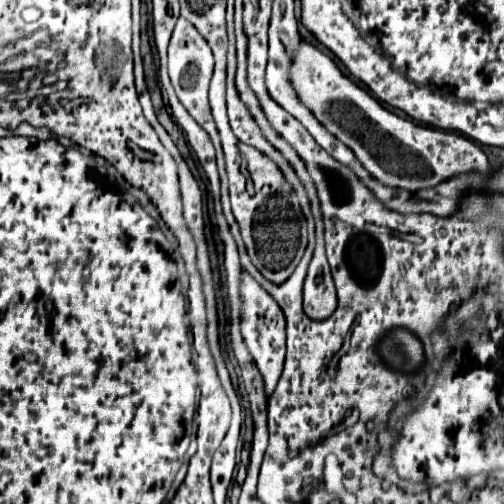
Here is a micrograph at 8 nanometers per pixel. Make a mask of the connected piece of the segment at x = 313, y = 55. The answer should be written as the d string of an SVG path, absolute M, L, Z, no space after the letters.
M301 42L291 64L291 82L321 124L329 128L331 134L335 134L343 144L347 144L361 164L387 186L415 192L419 188L437 186L459 172L477 170L487 174L491 170L487 156L475 142L459 134L419 126L385 110L373 96L345 78L327 54L319 52L307 42Z

